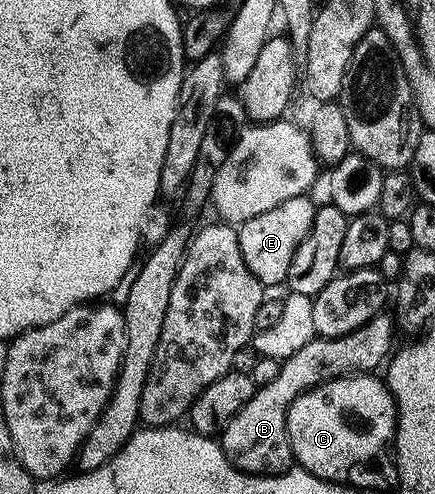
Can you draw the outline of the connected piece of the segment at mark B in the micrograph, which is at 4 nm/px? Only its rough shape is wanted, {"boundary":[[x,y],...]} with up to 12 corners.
{"boundary":[[395,316],[315,338],[221,432],[244,475],[296,463],[288,413],[333,379],[381,372]]}

